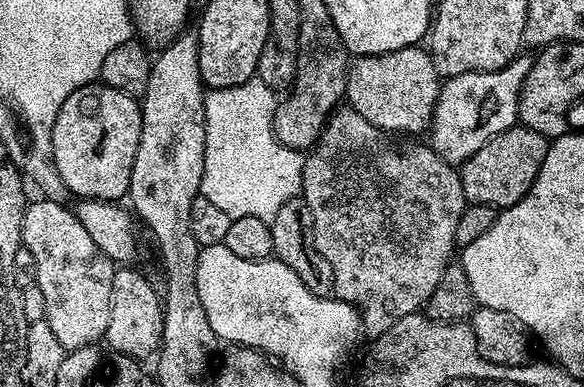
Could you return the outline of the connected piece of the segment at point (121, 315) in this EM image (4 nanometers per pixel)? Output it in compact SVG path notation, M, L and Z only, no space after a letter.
M117 268L113 271L111 280L111 317L107 320L107 332L104 341L109 342L109 350L115 354L122 354L128 358L138 360L152 359L158 353L161 337L163 336L163 298L157 290L133 268Z

